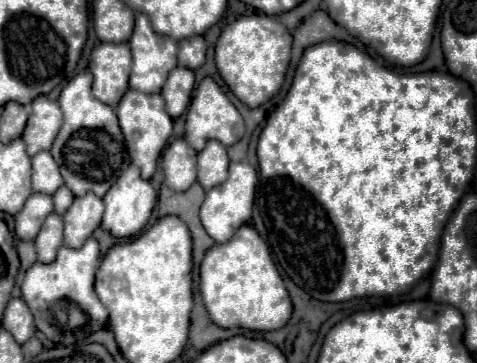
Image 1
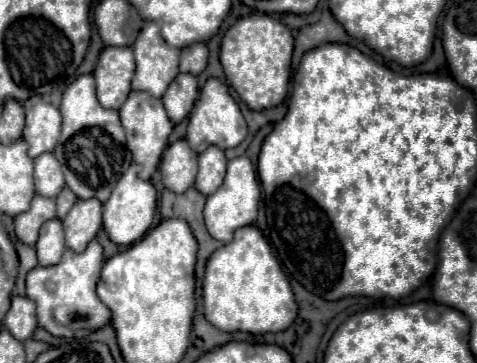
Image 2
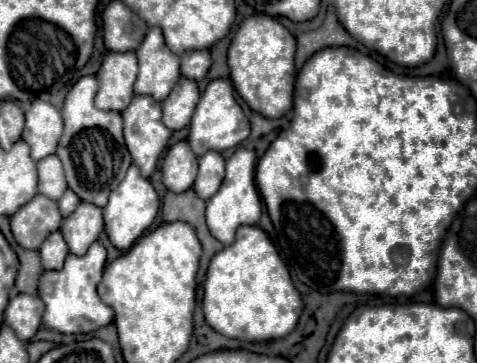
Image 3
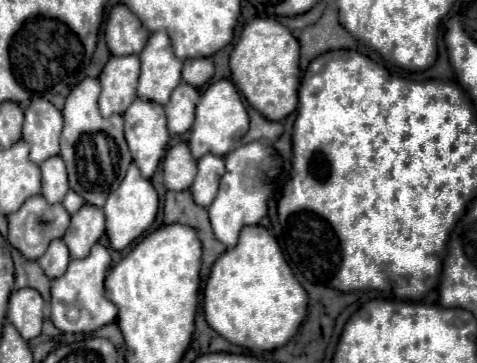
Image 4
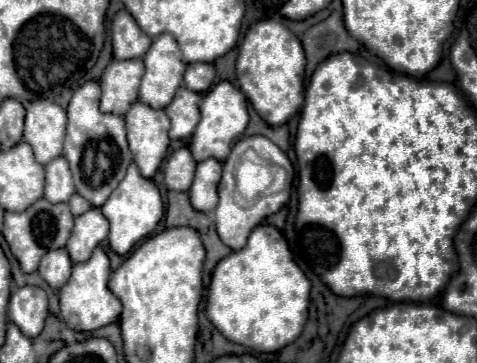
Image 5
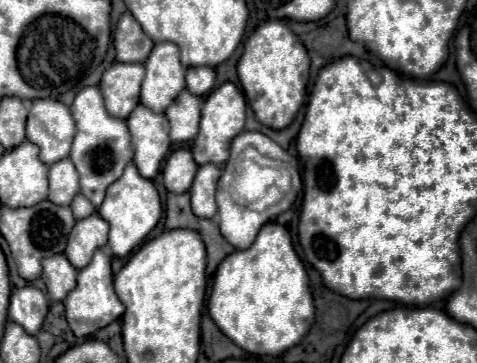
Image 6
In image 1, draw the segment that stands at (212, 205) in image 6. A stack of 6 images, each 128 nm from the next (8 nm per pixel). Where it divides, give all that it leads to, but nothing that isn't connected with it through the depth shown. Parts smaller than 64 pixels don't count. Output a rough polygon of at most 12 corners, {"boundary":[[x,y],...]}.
{"boundary":[[210,140],[197,155],[197,181],[204,190],[228,176],[226,146]]}

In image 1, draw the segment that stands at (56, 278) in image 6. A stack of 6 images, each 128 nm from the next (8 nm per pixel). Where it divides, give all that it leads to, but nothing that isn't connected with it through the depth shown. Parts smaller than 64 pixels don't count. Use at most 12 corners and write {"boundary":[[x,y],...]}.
{"boundary":[[50,214],[34,240],[48,264],[62,246],[62,216]]}

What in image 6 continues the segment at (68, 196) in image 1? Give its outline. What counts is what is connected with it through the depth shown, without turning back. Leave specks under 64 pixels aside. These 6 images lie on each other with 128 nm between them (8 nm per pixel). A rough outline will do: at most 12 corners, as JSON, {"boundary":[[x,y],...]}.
{"boundary":[[74,196],[72,208],[76,220],[96,212],[88,198]]}

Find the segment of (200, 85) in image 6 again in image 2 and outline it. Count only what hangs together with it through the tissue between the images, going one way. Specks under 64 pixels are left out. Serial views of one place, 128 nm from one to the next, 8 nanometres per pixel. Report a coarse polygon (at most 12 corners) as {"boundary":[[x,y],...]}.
{"boundary":[[194,42],[180,50],[180,72],[200,74],[208,48]]}

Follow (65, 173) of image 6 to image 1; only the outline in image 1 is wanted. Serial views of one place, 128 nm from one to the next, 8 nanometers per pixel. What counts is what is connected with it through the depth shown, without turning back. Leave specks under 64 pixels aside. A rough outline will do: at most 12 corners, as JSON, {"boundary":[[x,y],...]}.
{"boundary":[[50,152],[32,156],[32,190],[54,194],[62,186]]}

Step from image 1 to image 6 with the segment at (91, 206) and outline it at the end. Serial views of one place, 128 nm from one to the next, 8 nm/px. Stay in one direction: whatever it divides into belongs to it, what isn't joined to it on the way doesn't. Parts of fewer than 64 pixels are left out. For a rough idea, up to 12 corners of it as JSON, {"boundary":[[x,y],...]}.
{"boundary":[[98,212],[76,220],[64,254],[80,270],[108,242]]}

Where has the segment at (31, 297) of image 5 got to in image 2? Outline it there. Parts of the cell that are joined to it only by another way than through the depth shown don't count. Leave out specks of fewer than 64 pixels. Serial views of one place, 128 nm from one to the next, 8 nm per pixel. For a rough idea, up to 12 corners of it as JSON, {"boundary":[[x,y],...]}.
{"boundary":[[14,296],[2,324],[20,342],[36,330],[36,306]]}

